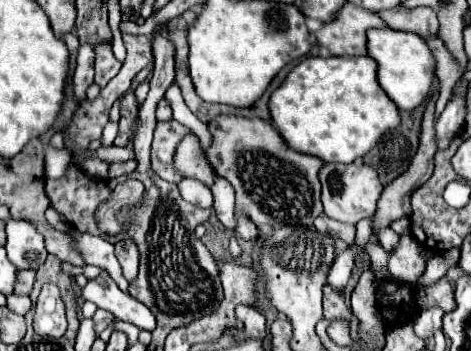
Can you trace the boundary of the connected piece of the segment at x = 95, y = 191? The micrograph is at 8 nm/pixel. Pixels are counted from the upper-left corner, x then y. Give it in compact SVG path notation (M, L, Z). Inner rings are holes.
M69 163L67 167L67 173L59 179L47 179L47 197L53 205L55 211L59 211L77 231L81 233L91 233L91 235L103 235L99 233L99 227L95 223L95 209L101 201L105 201L111 193L111 189L117 185L119 181L117 179L107 179L107 181L89 181L87 175L79 169L79 165L75 163ZM81 185L81 187L79 187Z

